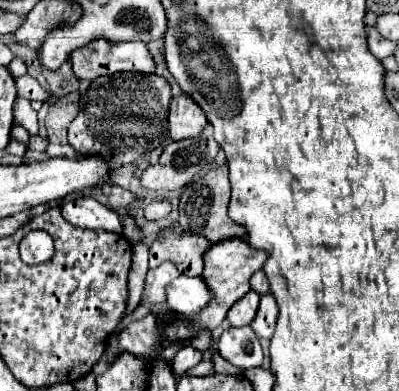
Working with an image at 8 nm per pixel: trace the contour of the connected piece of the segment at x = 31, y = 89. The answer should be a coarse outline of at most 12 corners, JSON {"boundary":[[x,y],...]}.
{"boundary":[[22,75],[16,79],[18,97],[24,99],[50,99],[40,83]]}

